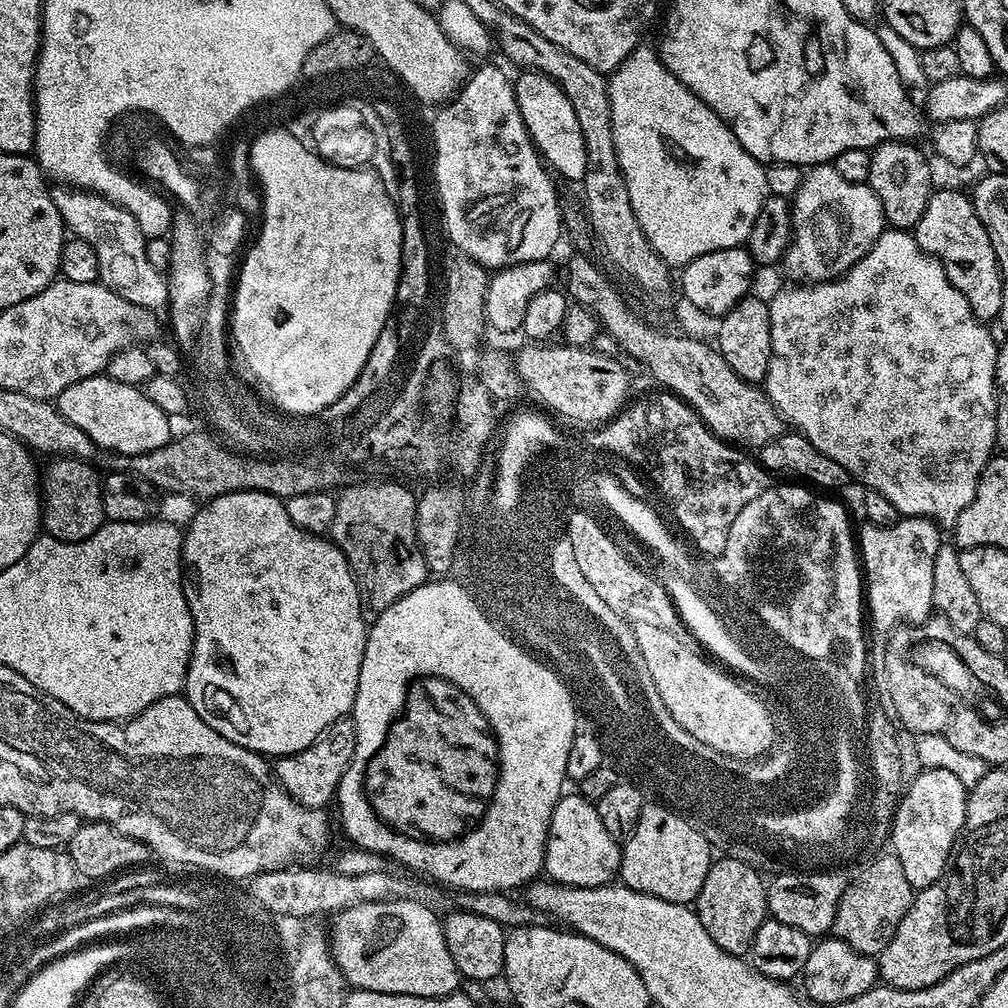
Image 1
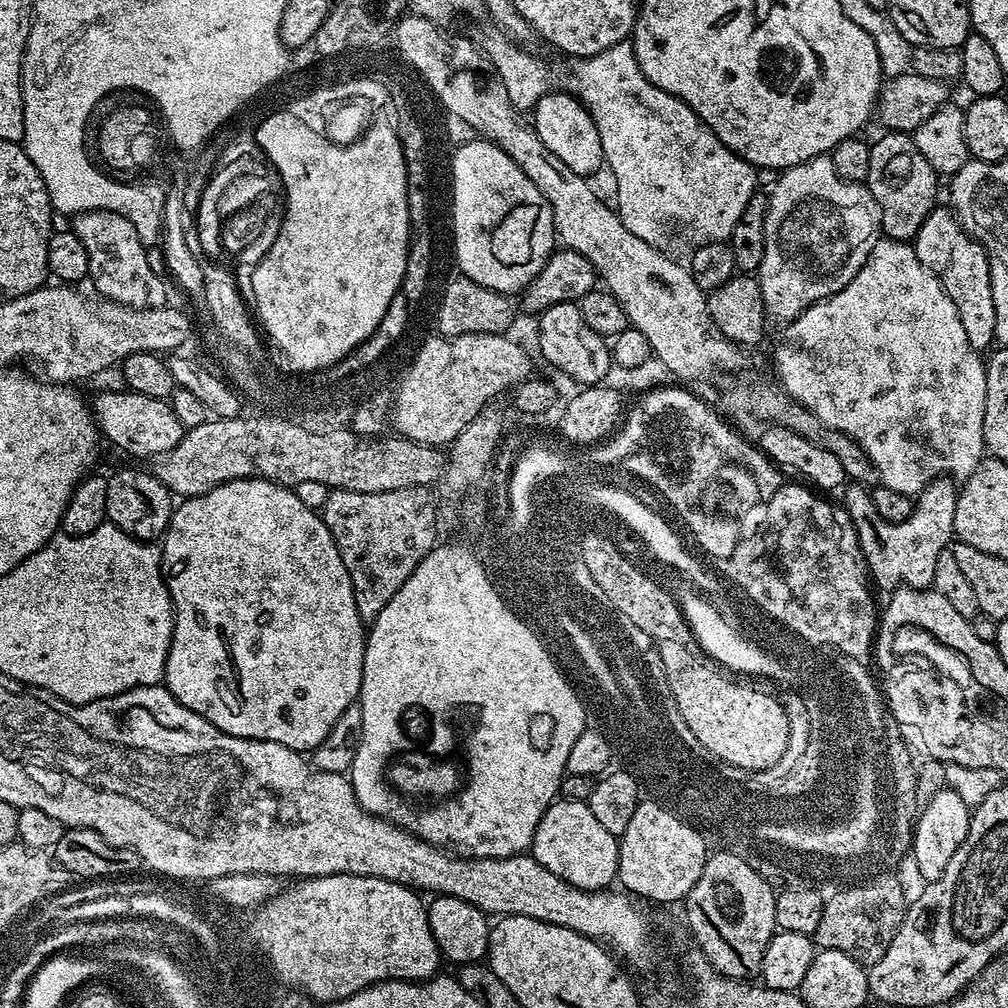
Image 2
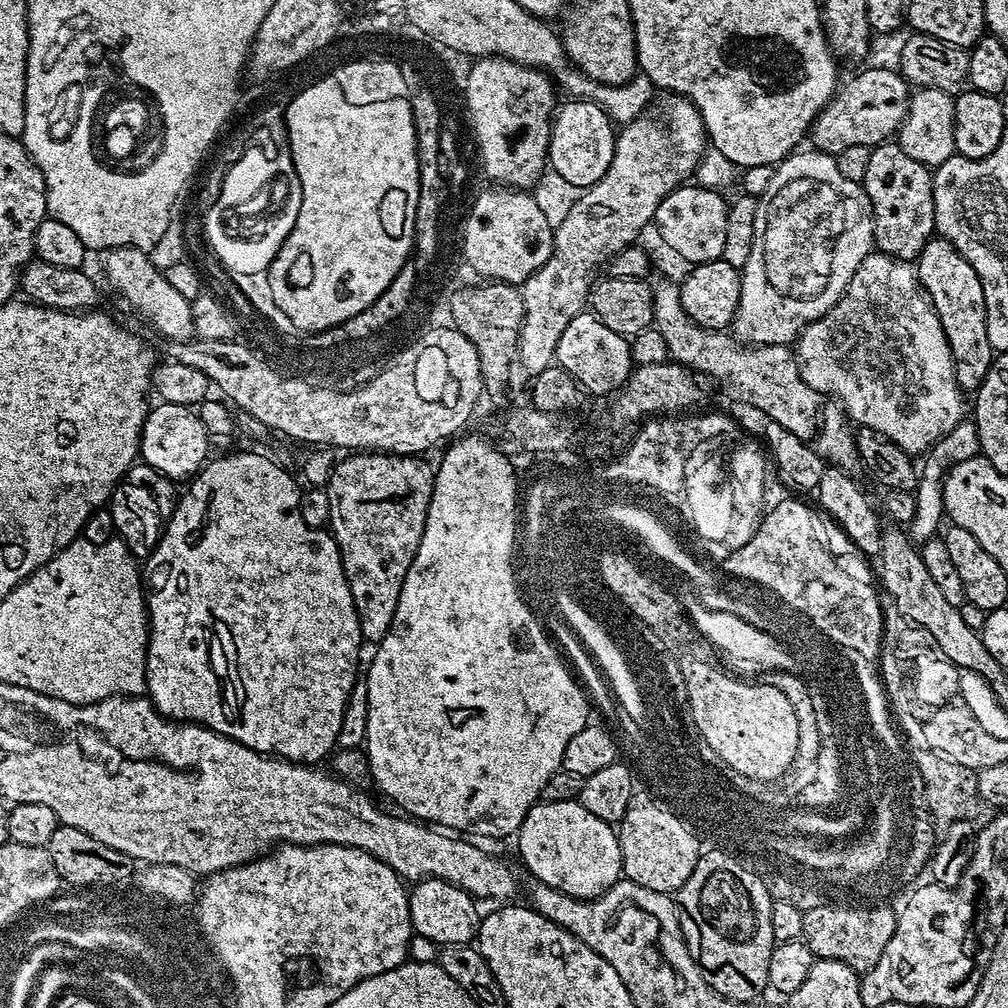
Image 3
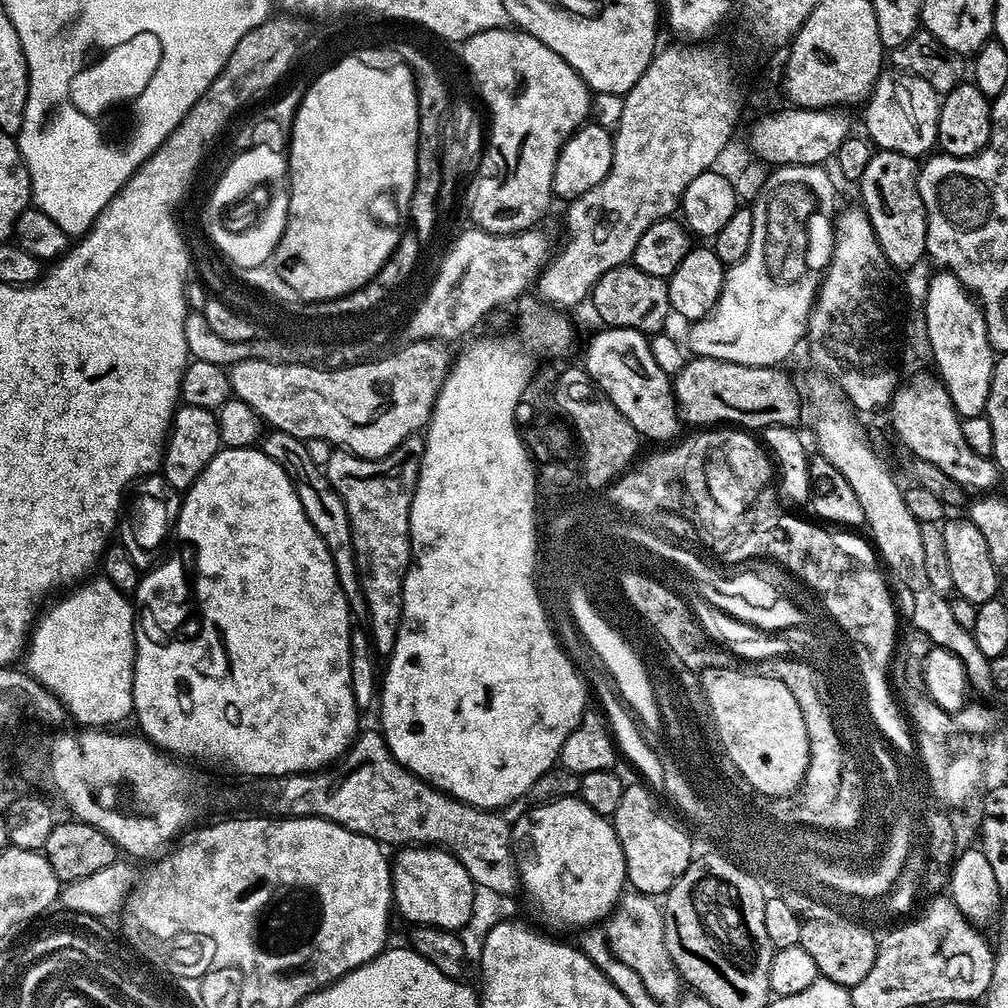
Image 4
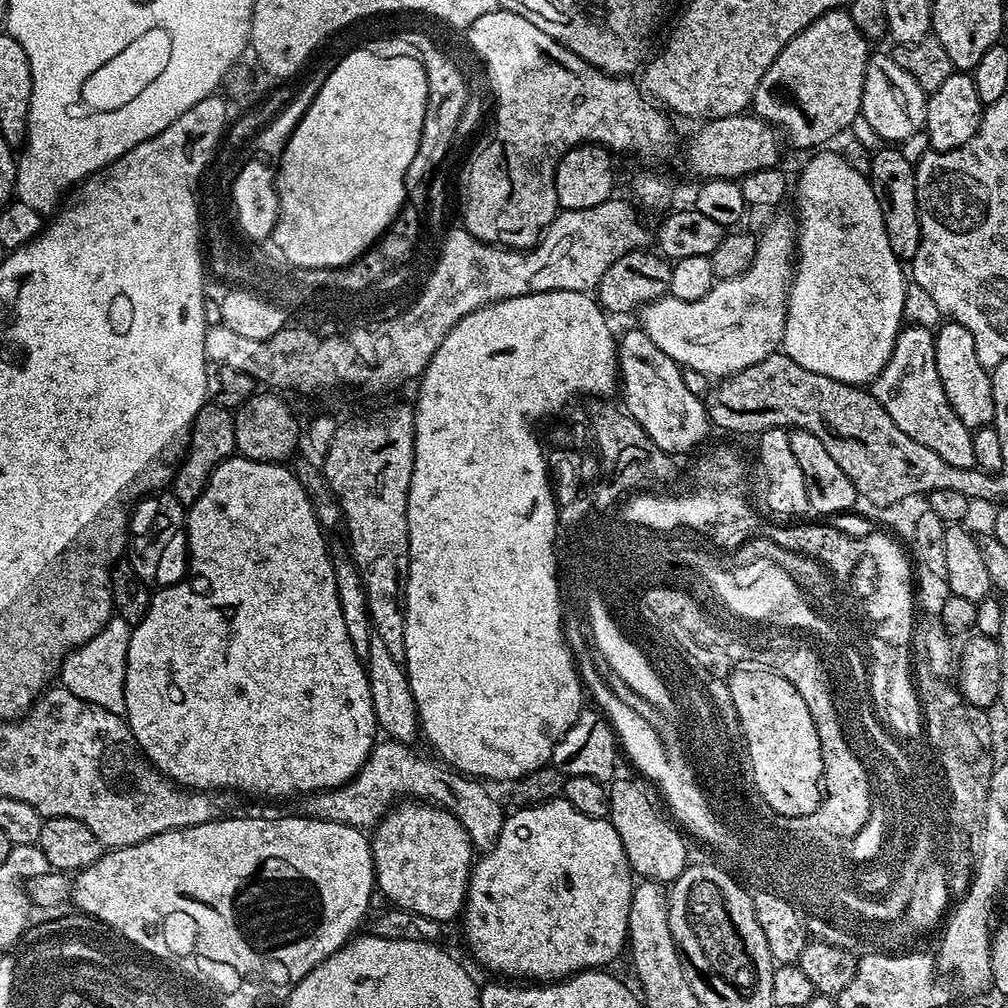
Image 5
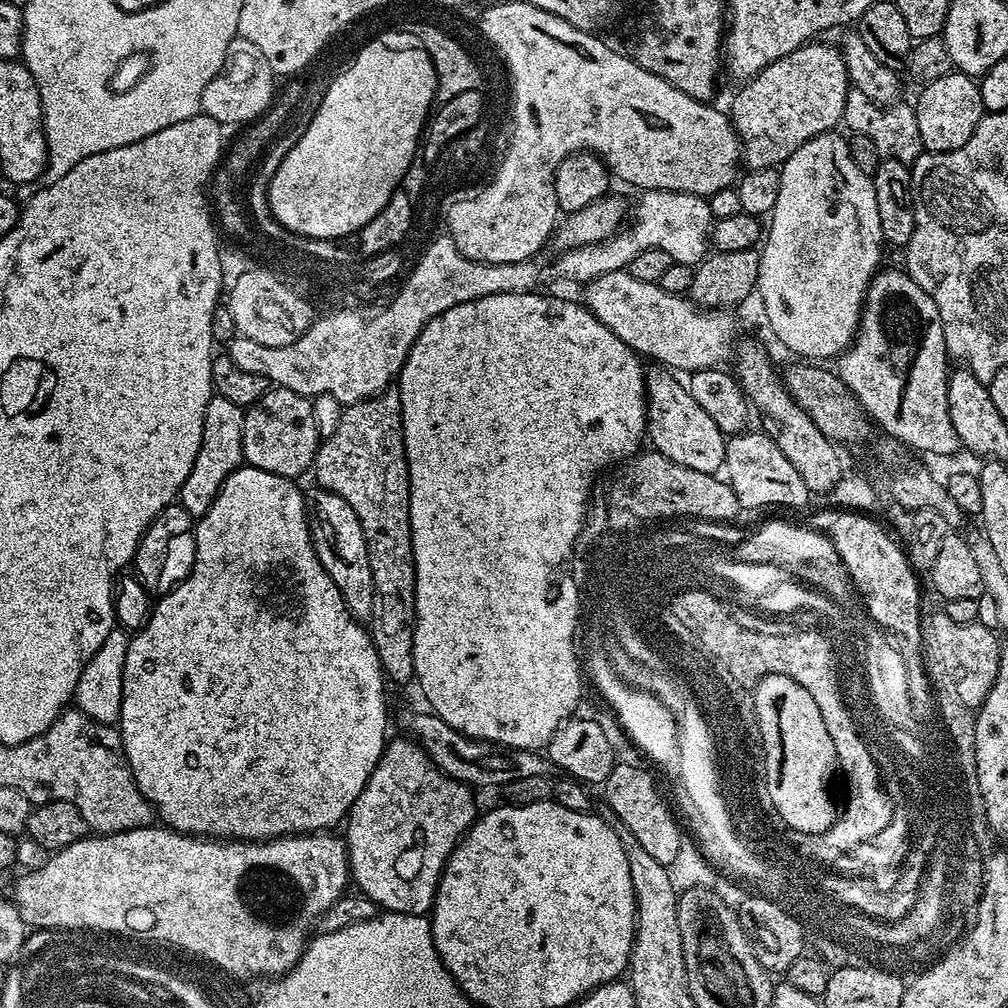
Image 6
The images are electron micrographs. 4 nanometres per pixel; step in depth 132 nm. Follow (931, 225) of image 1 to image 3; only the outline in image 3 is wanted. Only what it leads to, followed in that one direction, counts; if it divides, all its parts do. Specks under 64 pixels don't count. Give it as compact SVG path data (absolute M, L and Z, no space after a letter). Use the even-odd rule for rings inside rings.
M943 238L928 240L922 254L916 257L914 267L920 287L934 306L938 322L942 322L942 330L950 342L958 386L965 393L975 393L982 386L994 359L990 338L986 334L986 302L982 282L978 274L974 274L974 266L970 266L954 245Z

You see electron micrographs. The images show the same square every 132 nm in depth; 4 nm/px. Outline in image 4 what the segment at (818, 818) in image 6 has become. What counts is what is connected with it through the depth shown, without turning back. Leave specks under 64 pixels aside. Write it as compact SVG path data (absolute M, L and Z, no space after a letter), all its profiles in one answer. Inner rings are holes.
M739 667L706 668L699 673L699 680L716 737L728 760L754 790L767 796L791 797L810 770L806 722L802 722L794 694L778 678Z

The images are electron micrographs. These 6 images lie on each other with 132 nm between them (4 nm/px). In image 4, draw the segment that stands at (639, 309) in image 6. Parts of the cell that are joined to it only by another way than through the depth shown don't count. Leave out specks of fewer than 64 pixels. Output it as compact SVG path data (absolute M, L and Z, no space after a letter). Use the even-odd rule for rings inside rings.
M786 164L769 175L760 197L751 205L754 234L750 234L750 250L746 250L744 257L725 271L722 294L718 294L714 310L687 325L686 348L693 357L705 356L742 366L775 368L783 365L783 360L799 344L801 347L808 330L808 319L816 307L816 293L820 291L820 282L828 271L832 247L836 244L834 221L841 207L840 192L832 181L833 173L828 173L828 170L819 164Z

